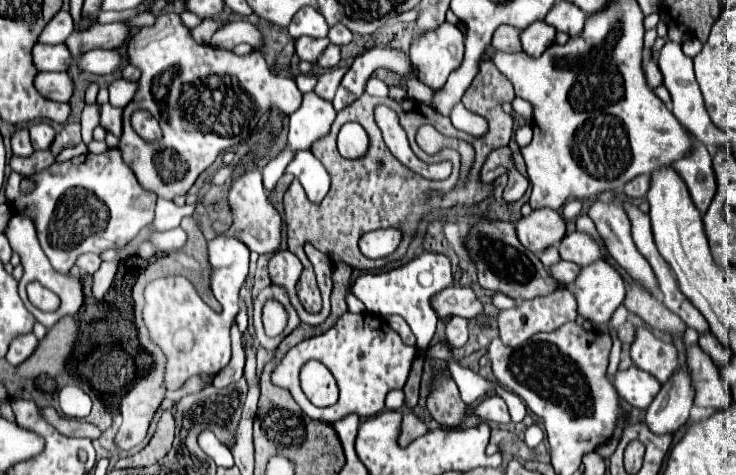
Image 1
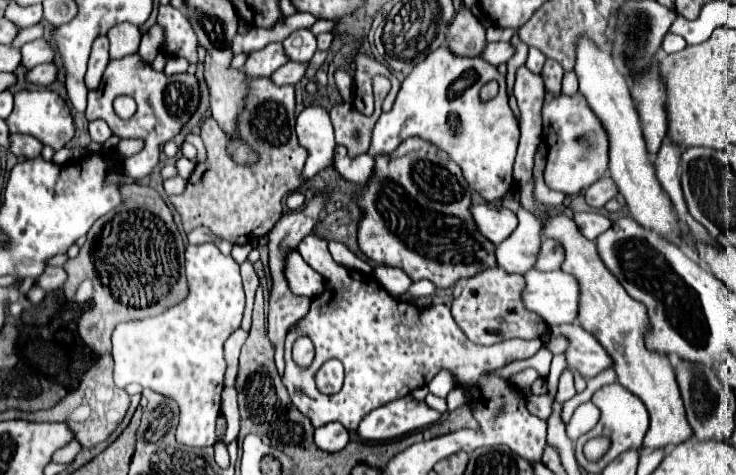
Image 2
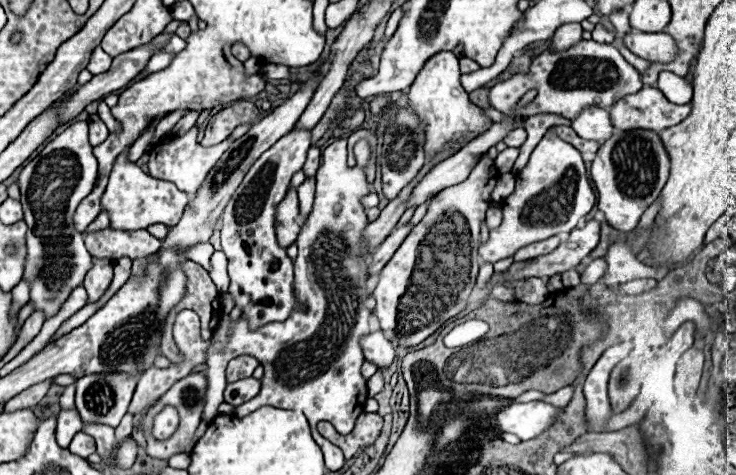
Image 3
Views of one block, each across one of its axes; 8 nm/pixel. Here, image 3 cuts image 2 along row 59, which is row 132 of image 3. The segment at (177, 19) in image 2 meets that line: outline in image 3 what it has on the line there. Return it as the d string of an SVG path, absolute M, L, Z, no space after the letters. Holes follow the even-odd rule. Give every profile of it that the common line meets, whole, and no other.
M190 128L186 134L182 136L176 136L176 138L168 138L168 140L162 140L158 146L156 146L156 156L154 156L154 148L150 152L150 162L148 162L148 168L150 168L150 174L154 178L160 178L160 180L168 180L168 182L174 182L178 186L178 190L186 192L186 194L196 194L198 188L202 186L206 174L212 170L212 166L220 160L222 152L226 152L230 146L232 146L232 138L220 142L216 148L204 148L198 144L196 140L196 134L198 134L198 128Z

